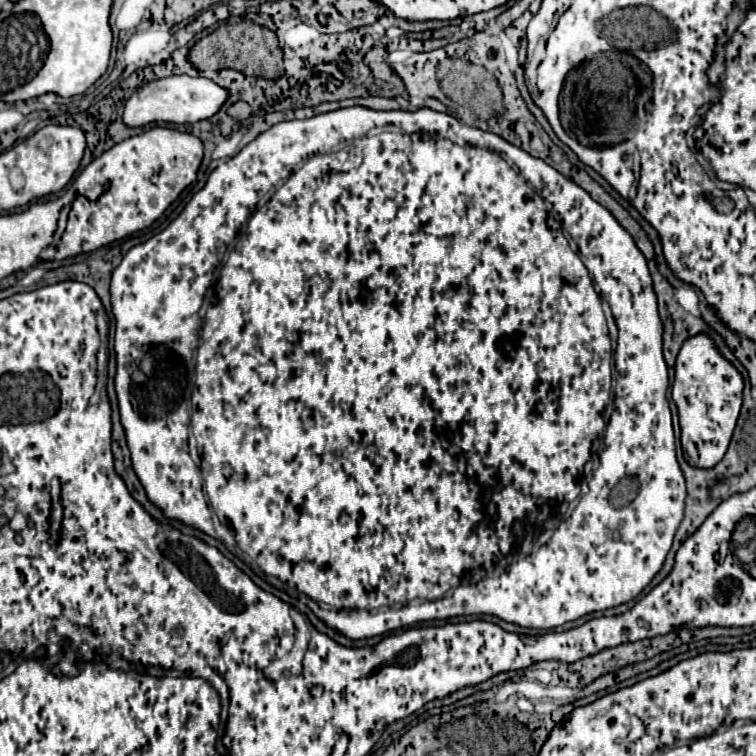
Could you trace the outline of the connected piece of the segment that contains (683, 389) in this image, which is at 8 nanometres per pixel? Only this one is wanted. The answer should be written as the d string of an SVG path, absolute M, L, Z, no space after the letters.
M708 335L690 337L676 359L676 379L672 385L672 399L680 417L681 445L688 462L698 468L709 469L719 463L726 453L742 407L742 375L716 351Z

